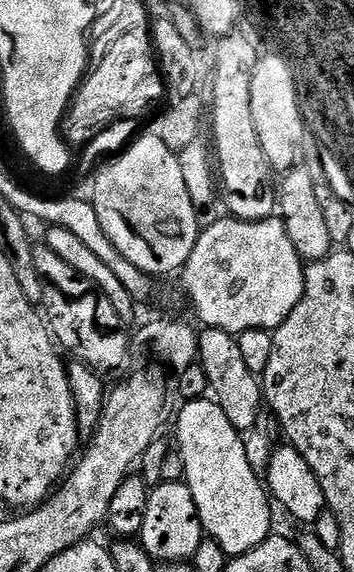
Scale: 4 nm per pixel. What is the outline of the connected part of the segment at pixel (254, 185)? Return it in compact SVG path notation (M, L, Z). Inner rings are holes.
M239 33L232 34L218 45L219 76L211 91L215 100L209 103L209 127L211 123L211 131L215 134L213 159L221 184L221 203L227 206L228 216L242 222L259 222L276 214L277 187L273 179L271 183L271 163L265 157L265 149L261 149L259 134L253 125L251 76L255 74L257 54Z

